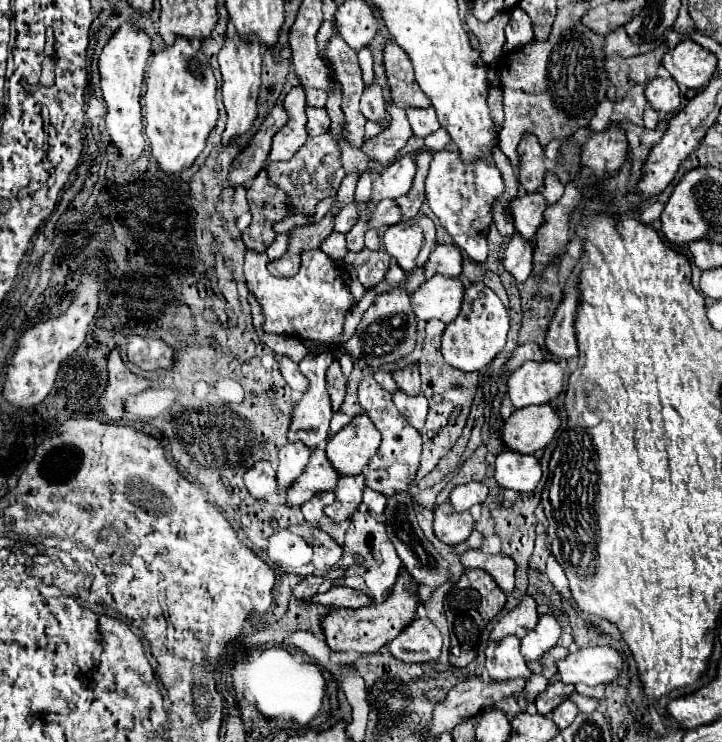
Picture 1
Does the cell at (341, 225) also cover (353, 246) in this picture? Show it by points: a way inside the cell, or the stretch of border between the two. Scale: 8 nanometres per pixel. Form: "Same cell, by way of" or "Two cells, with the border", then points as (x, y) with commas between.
Two cells, with the border (345, 235), (348, 232), (350, 232), (352, 228), (354, 228), (354, 226), (358, 223), (358, 220), (361, 218), (361, 211), (359, 211), (357, 203)

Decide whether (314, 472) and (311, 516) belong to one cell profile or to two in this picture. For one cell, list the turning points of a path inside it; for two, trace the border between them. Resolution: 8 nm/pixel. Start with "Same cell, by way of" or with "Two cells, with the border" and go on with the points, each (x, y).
Two cells, with the border (300, 507), (306, 500), (310, 500), (310, 498), (314, 496), (314, 494), (317, 494), (321, 491), (334, 490)

